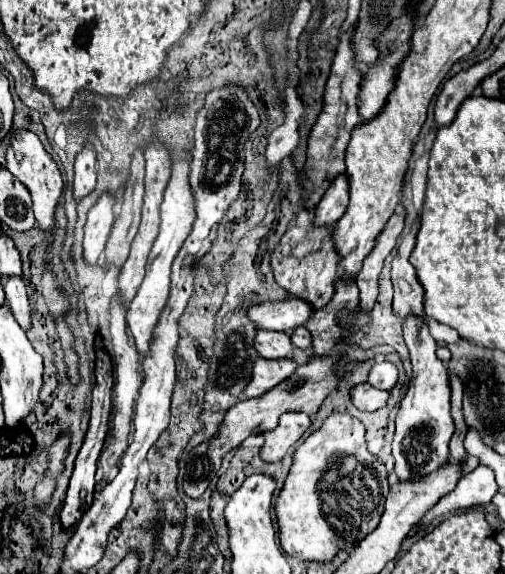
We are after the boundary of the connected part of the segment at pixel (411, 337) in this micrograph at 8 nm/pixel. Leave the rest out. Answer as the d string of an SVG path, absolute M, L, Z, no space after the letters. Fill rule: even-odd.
M406 315L402 327L412 359L412 379L396 417L396 435L392 441L392 455L396 459L394 473L398 481L420 481L444 467L450 459L448 443L454 435L454 421L450 417L450 385L448 369L436 357L436 341L430 335L428 319Z

